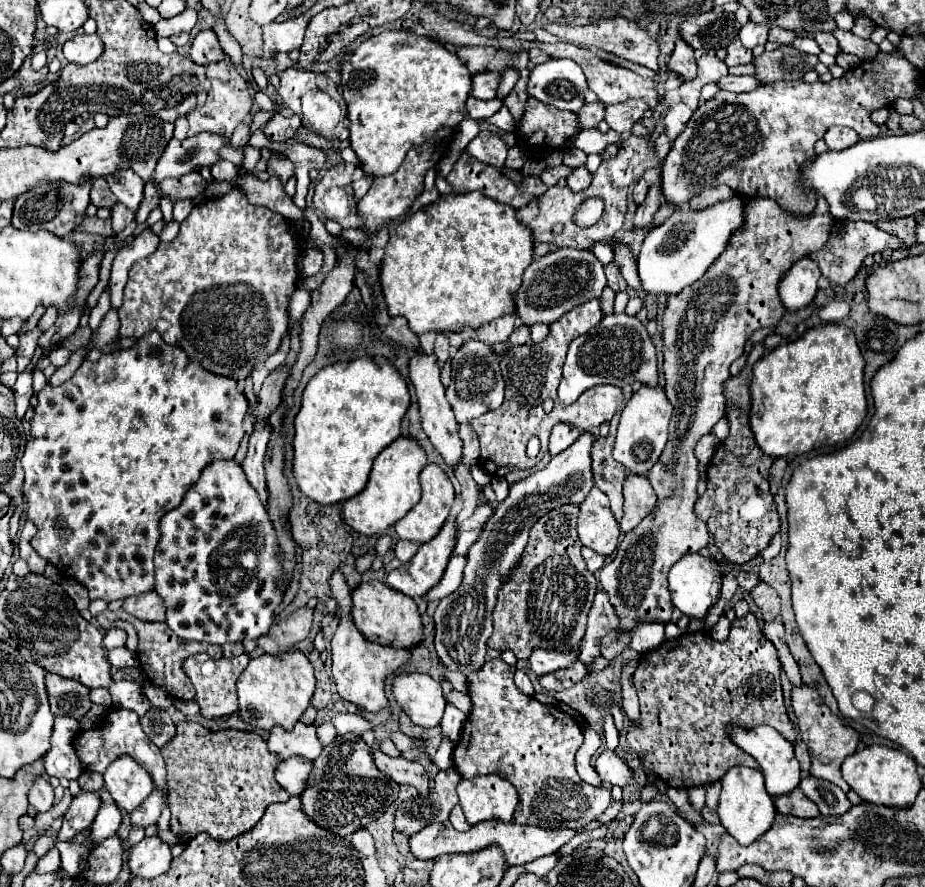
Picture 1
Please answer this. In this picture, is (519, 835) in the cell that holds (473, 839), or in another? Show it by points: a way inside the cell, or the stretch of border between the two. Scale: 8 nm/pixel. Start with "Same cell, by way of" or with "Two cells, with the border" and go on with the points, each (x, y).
Same cell, by way of (496, 834)

